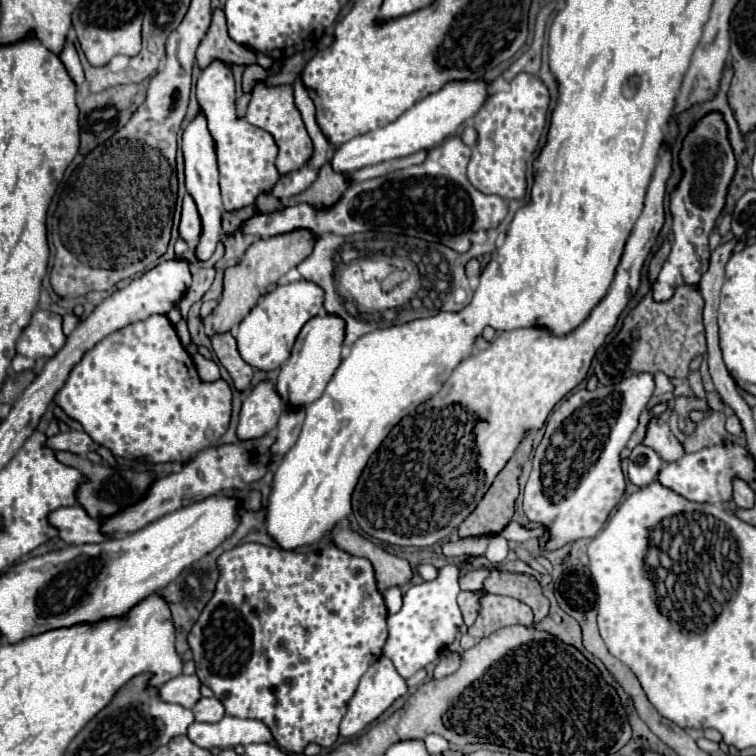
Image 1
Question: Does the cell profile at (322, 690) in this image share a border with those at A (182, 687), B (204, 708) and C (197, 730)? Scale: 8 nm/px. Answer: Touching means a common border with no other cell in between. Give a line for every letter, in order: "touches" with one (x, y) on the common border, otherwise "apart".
A: touches (199, 678)
B: touches (221, 704)
C: touches (253, 719)

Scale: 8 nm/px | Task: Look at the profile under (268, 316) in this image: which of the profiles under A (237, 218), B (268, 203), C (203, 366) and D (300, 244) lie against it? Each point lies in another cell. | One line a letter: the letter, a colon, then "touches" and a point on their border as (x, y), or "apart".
A: apart
B: apart
C: apart
D: touches (246, 315)

